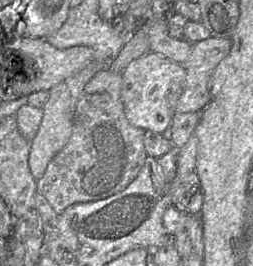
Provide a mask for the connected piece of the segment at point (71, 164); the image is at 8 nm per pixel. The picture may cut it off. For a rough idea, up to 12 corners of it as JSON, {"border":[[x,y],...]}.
{"border":[[97,72],[37,180],[57,214],[124,190],[148,156],[122,73]]}

